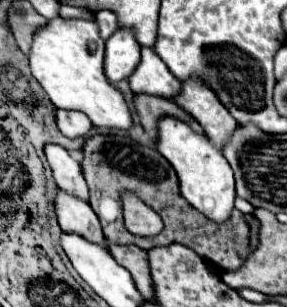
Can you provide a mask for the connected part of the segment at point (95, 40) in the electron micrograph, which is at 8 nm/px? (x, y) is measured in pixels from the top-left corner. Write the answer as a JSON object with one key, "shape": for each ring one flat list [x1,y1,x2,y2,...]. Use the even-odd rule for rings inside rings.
{"shape":[[48,20,46,26,36,30,30,50,32,76,46,90,56,108,84,112,98,128,130,130,132,114,124,94,106,80,104,74,104,40,98,26,86,20]]}

